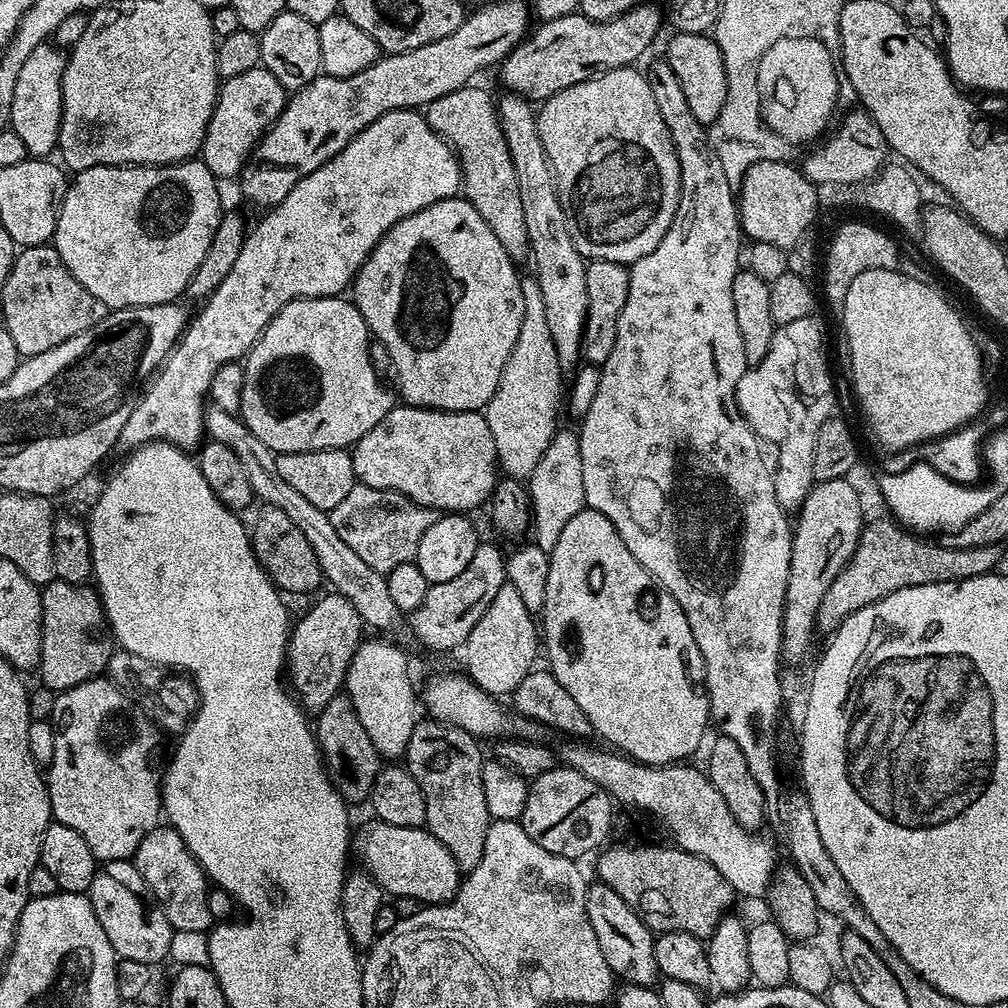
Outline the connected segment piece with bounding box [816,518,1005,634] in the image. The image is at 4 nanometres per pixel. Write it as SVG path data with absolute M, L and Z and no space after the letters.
M895 519L870 520L860 531L860 541L850 562L830 582L822 606L818 606L816 627L822 633L831 634L851 614L910 586L926 586L934 582L965 580L986 576L997 571L1004 556L1003 543L983 544L973 548L953 548L951 543L931 544L931 539L921 538Z

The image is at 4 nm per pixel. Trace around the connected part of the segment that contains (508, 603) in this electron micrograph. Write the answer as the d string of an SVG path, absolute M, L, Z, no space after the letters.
M505 582L498 590L494 602L482 614L481 620L470 630L470 638L462 645L464 652L463 671L486 694L497 698L511 697L516 687L533 671L538 652L538 624L534 614L526 610L522 597L514 586Z

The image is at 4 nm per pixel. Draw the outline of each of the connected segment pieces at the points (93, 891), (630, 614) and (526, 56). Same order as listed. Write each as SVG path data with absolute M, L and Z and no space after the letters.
M131 859L109 860L97 867L96 877L86 895L119 959L156 966L160 959L168 956L174 929Z
M585 506L580 513L575 514L562 529L552 552L548 553L550 574L546 578L546 602L542 613L542 648L548 651L548 664L552 676L578 702L582 714L586 714L588 727L593 733L601 736L605 745L625 755L629 760L637 760L640 764L663 766L687 761L700 748L704 740L704 731L710 728L710 713L708 710L708 688L704 684L704 659L698 650L698 642L694 642L694 630L690 630L690 622L686 622L686 614L682 614L682 606L674 602L674 598L657 582L651 574L630 554L626 542L622 542L622 534L598 510Z
M642 2L637 8L632 8L626 14L622 14L618 18L613 20L591 20L585 16L579 14L573 14L570 16L563 16L562 18L554 18L553 20L545 20L539 26L540 29L533 31L531 34L524 37L511 52L508 53L508 56L502 63L499 65L498 73L500 72L500 80L505 84L507 91L509 93L522 96L525 100L529 102L543 102L549 100L554 94L558 94L562 90L566 90L570 86L574 86L578 82L586 82L592 76L597 76L603 72L609 72L610 70L618 70L619 68L626 68L637 63L636 59L651 46L652 43L656 40L656 35L660 32L660 20L662 24L662 12L659 12L654 5L648 4L648 2Z

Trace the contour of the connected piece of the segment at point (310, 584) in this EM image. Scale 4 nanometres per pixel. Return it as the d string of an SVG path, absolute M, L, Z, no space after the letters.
M269 504L263 505L259 510L261 512L256 516L256 525L251 525L250 535L252 537L252 549L256 551L256 557L259 558L260 565L268 571L268 576L276 583L276 587L280 589L281 593L289 594L288 592L293 592L294 595L300 596L303 592L314 591L319 584L322 584L322 573L318 566L318 558L314 556L314 546L310 546L310 542L306 542L306 534L302 534L302 530L298 530L298 526L294 526L294 522L290 522L289 516L287 516L287 514L282 514L282 510L278 510Z

